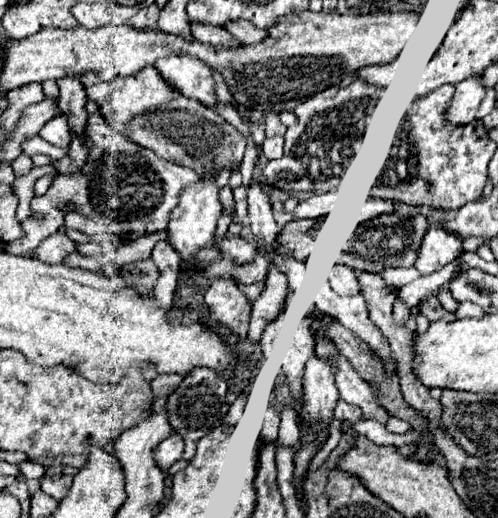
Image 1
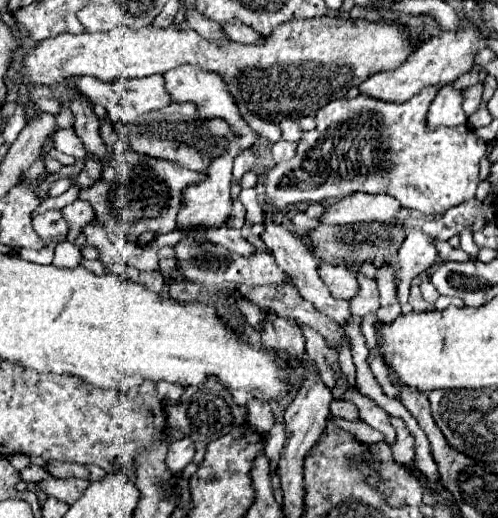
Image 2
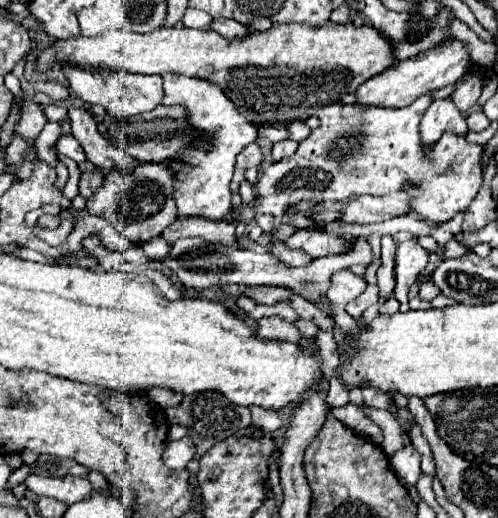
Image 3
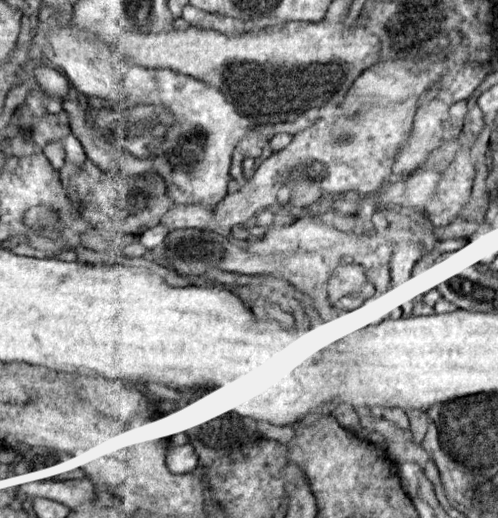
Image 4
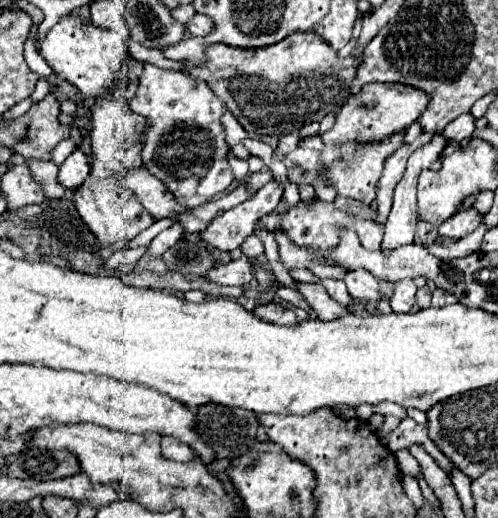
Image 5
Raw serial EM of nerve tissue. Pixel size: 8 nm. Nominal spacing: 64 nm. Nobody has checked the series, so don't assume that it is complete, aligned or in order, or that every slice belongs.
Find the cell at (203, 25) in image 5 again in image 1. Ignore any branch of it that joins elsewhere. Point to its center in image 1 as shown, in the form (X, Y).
(245, 33)

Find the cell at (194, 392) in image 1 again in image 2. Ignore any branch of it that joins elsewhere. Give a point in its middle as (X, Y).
(206, 412)

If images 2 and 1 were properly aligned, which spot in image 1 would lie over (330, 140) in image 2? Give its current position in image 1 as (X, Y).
(317, 135)

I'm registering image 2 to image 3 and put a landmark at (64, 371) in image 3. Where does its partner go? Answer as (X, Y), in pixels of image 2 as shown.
(64, 371)

